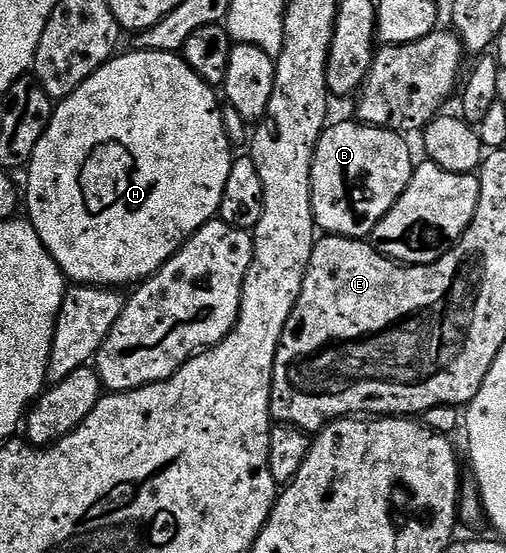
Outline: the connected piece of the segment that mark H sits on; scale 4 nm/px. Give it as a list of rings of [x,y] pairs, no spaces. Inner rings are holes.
[[[132,50],[127,53],[128,54],[123,54],[123,52],[117,53],[110,61],[104,63],[103,66],[99,66],[74,93],[59,99],[59,101],[55,103],[52,111],[52,119],[48,122],[46,132],[42,132],[42,140],[38,140],[38,144],[32,153],[32,159],[28,161],[26,167],[26,175],[28,174],[28,194],[26,190],[26,210],[28,206],[28,214],[26,213],[27,221],[32,223],[33,228],[38,232],[38,236],[46,248],[46,252],[50,252],[50,256],[54,256],[54,260],[58,264],[58,268],[64,273],[65,279],[72,284],[102,286],[105,288],[125,288],[124,286],[129,285],[128,287],[131,287],[133,284],[139,284],[143,282],[145,278],[151,278],[152,275],[159,272],[200,229],[219,215],[220,205],[222,204],[222,192],[226,192],[226,179],[230,177],[230,168],[234,161],[232,146],[228,143],[228,130],[224,127],[224,114],[220,111],[221,99],[218,97],[217,91],[213,89],[213,87],[207,86],[207,84],[187,66],[179,53],[167,54],[166,52],[150,52],[149,50]]]

